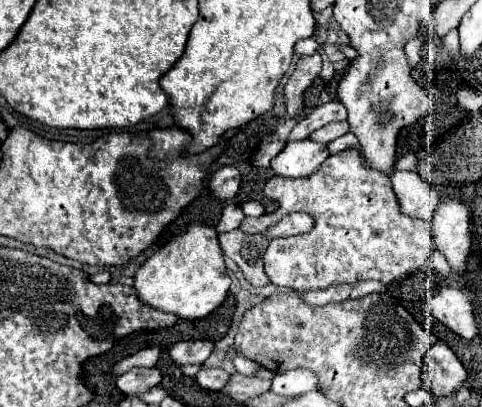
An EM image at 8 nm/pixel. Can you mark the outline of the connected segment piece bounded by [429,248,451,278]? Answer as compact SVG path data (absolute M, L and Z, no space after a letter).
M435 248L431 250L429 262L440 277L445 278L451 273L451 269L449 268L447 261L440 252L435 250Z

